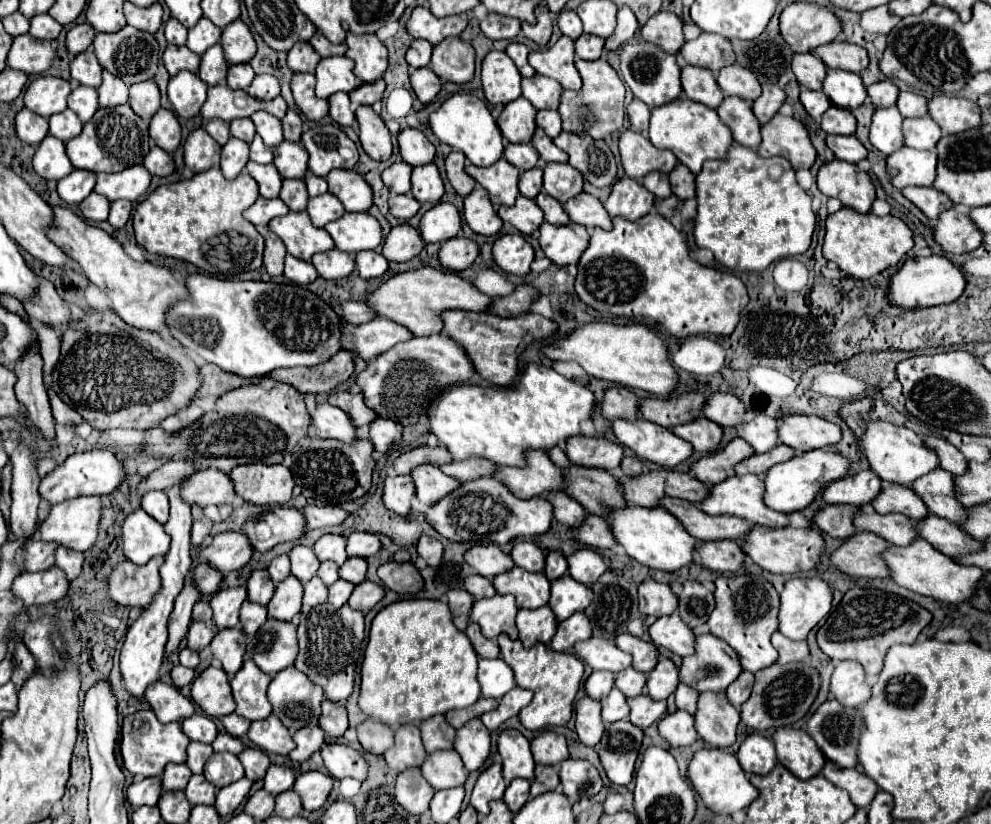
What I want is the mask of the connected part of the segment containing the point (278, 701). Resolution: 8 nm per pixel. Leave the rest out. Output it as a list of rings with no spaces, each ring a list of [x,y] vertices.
[[[293,666],[281,670],[269,684],[267,698],[273,714],[291,732],[303,726],[317,726],[321,714],[323,690],[319,690],[303,672]]]

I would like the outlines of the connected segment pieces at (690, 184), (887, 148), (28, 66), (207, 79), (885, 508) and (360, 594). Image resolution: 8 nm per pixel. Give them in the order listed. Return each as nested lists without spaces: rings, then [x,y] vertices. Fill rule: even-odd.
[[[677,164],[673,168],[673,172],[669,174],[669,182],[671,182],[673,194],[679,200],[695,198],[695,174],[691,174],[691,170],[687,170],[687,166]]]
[[[895,106],[889,110],[875,110],[869,130],[869,142],[873,144],[873,148],[877,148],[885,156],[899,150],[903,146],[901,122],[903,118]]]
[[[29,34],[13,38],[11,50],[7,54],[7,66],[13,70],[23,70],[25,74],[41,74],[55,60],[55,50],[47,40],[35,40]]]
[[[219,44],[211,46],[203,56],[201,56],[201,68],[199,68],[199,78],[207,84],[207,86],[215,86],[221,84],[227,76],[227,62],[223,58],[223,50]]]
[[[885,486],[883,494],[875,498],[873,508],[879,514],[889,514],[889,512],[901,512],[907,514],[913,522],[921,522],[923,518],[929,516],[929,510],[925,502],[907,486]]]
[[[365,580],[359,586],[355,586],[355,590],[353,590],[353,594],[351,594],[351,598],[349,598],[347,604],[353,610],[367,612],[367,610],[371,610],[383,598],[383,594],[385,594],[385,590],[379,584]]]

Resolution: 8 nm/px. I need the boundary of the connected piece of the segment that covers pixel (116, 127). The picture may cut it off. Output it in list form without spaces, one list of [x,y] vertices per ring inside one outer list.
[[[129,104],[103,110],[99,108],[95,116],[83,126],[83,132],[65,144],[67,156],[73,168],[99,172],[121,172],[129,166],[141,164],[149,152],[149,122],[139,118]]]

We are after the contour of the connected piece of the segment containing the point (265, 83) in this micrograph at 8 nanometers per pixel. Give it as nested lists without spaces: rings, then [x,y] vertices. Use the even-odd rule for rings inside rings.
[[[261,74],[257,76],[251,86],[247,88],[247,92],[253,96],[253,98],[259,98],[259,100],[273,100],[275,96],[279,96],[279,80],[277,78],[271,78],[271,74]]]

